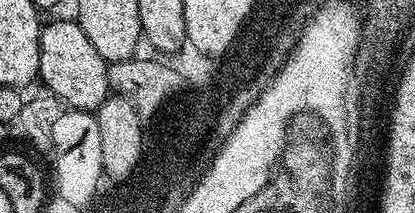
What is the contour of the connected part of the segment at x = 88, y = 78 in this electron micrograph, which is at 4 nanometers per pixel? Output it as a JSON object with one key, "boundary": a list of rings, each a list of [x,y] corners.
{"boundary":[[[77,20],[54,21],[51,25],[48,23],[42,25],[38,77],[47,90],[59,97],[63,106],[97,111],[111,92],[106,74],[107,66],[108,63],[102,58],[100,51],[96,51],[96,47],[88,43]]]}

